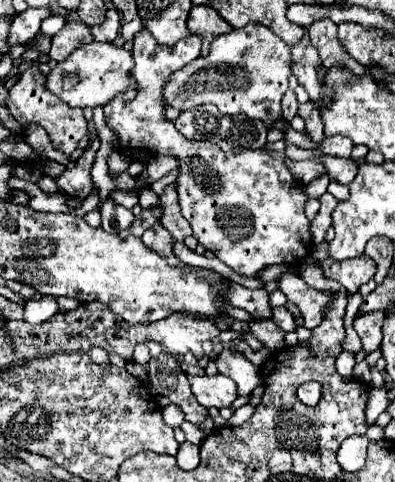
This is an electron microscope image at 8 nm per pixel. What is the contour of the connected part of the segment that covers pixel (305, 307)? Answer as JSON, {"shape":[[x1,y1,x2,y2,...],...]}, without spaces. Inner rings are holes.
{"shape":[[290,271,282,273,276,283,278,283,278,289,288,297,288,301,292,301,300,309,306,327,314,329,320,323,322,309,330,303,332,295,328,291,310,289,296,273,290,273]]}

